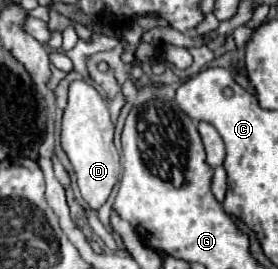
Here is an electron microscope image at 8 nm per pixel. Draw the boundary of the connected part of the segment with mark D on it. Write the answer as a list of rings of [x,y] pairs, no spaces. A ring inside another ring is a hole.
[[[73,81],[69,87],[69,103],[61,123],[61,147],[73,165],[79,193],[91,209],[99,209],[109,199],[113,187],[121,179],[119,151],[115,149],[113,137],[115,127],[109,117],[107,103],[101,99],[91,83]]]

